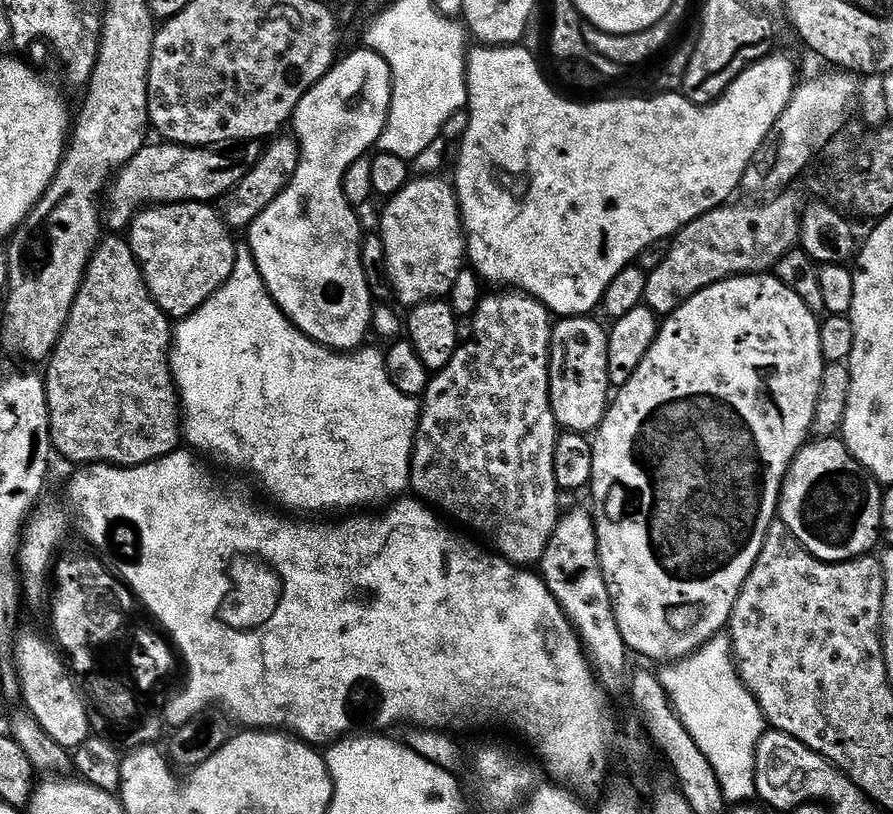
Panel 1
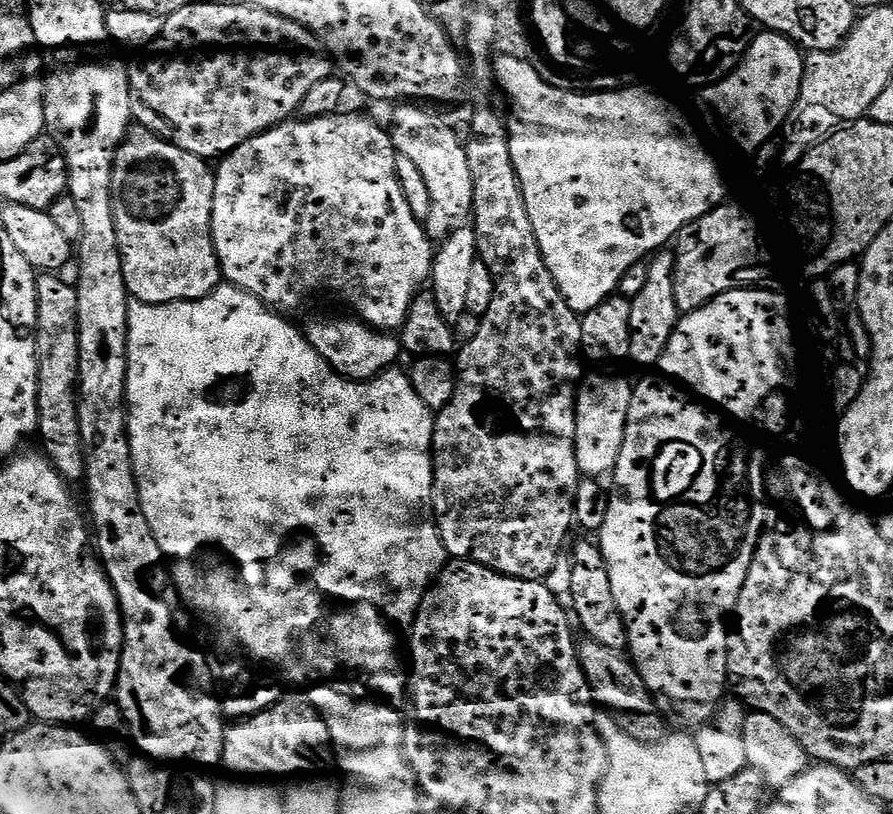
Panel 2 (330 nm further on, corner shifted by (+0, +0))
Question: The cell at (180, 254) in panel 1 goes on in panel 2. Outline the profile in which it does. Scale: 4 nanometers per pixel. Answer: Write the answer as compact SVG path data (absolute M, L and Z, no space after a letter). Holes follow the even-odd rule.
M133 135L121 144L116 159L112 161L114 230L129 297L150 305L191 304L194 300L204 300L216 291L222 280L216 247L212 245L212 207L216 185L213 169L208 169L211 167L203 160L185 159L154 135L139 135Z

